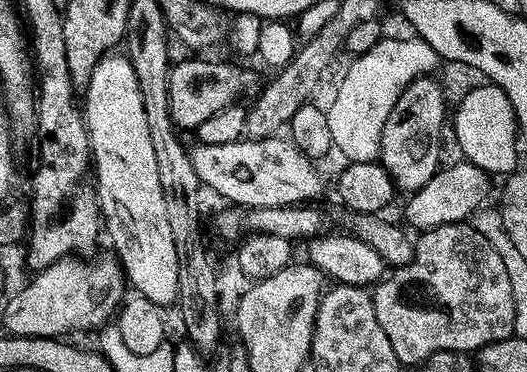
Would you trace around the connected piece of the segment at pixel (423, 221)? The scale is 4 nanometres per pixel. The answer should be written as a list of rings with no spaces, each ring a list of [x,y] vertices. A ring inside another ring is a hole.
[[[458,161],[454,166],[446,165],[438,169],[437,174],[423,184],[423,188],[412,191],[410,198],[413,199],[405,206],[405,218],[411,225],[418,226],[418,231],[472,219],[486,205],[484,202],[489,194],[490,175],[471,162]]]

